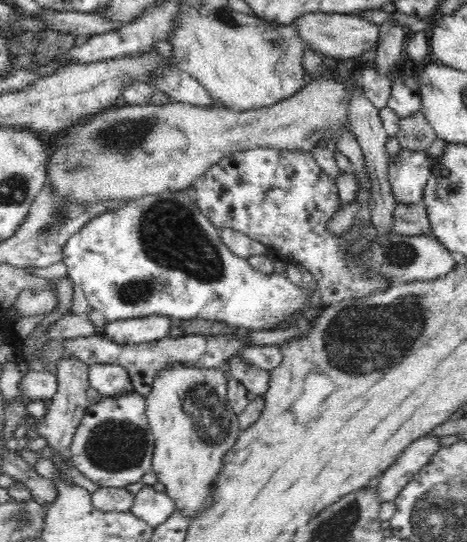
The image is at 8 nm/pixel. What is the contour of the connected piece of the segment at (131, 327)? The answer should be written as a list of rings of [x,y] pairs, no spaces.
[[[161,315],[107,321],[102,334],[116,344],[142,344],[168,337],[172,324],[173,320]]]

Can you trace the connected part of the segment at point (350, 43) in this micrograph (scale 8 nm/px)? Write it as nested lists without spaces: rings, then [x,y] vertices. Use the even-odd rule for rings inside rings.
[[[306,13],[298,16],[292,26],[296,26],[298,35],[309,45],[326,57],[334,59],[347,59],[358,57],[377,47],[381,26],[358,16],[357,14],[344,13]]]

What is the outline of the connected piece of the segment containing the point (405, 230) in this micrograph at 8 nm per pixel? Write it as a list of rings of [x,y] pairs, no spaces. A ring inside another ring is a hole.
[[[396,202],[392,214],[394,232],[404,236],[430,235],[431,228],[428,213],[423,202],[418,204],[402,204]]]

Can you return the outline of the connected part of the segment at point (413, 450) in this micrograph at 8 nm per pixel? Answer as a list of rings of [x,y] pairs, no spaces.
[[[429,436],[417,438],[412,441],[379,477],[377,495],[380,502],[392,502],[397,499],[400,491],[406,483],[432,458],[432,455],[442,446],[438,442],[440,436]]]

